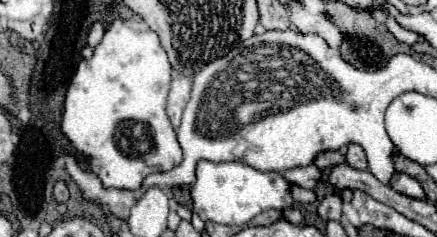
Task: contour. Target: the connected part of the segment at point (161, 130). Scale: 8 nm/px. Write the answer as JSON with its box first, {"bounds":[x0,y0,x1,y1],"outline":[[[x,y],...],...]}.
{"bounds":[60,19,182,191],"outline":[[[114,19],[90,59],[82,59],[68,85],[60,129],[70,143],[88,157],[90,171],[108,189],[136,191],[150,173],[170,171],[182,161],[176,133],[166,117],[166,95],[172,67],[154,31],[134,31],[122,19]]]}

